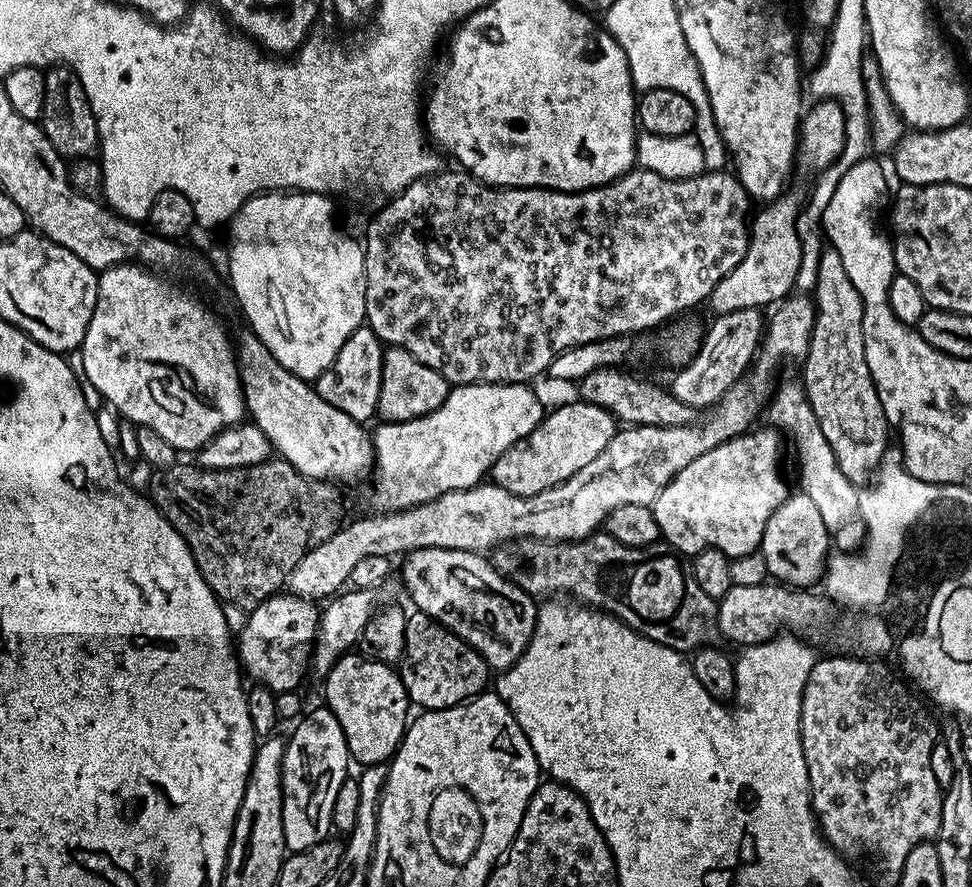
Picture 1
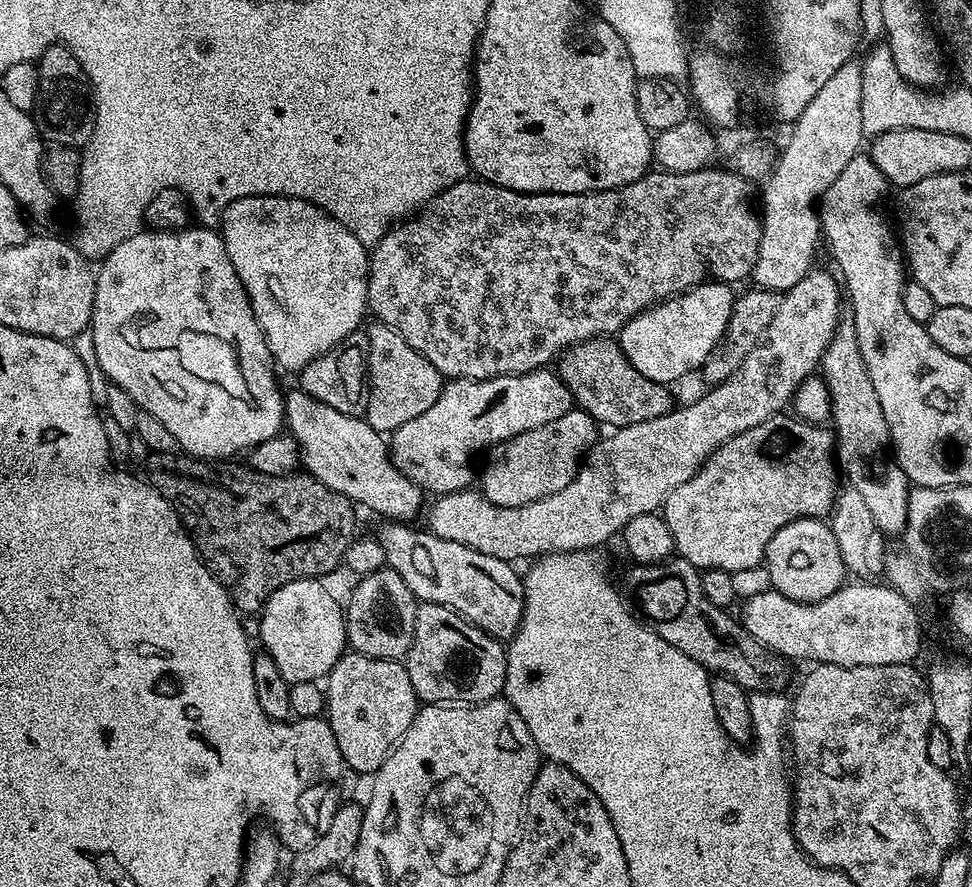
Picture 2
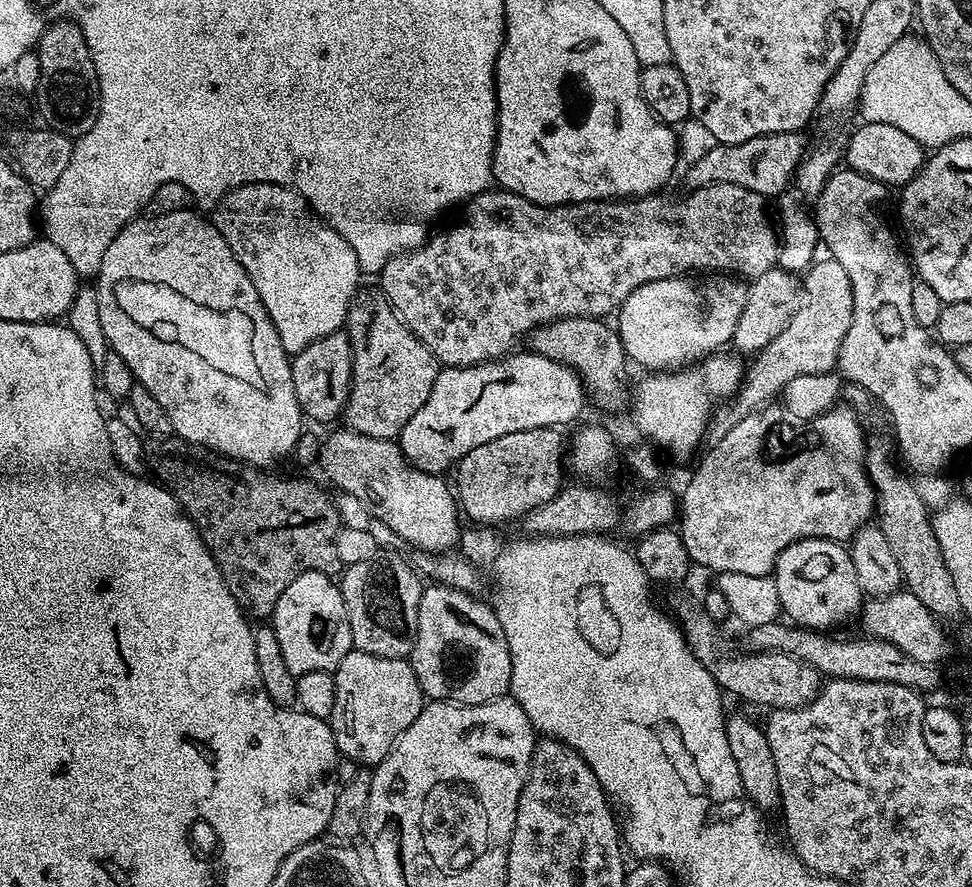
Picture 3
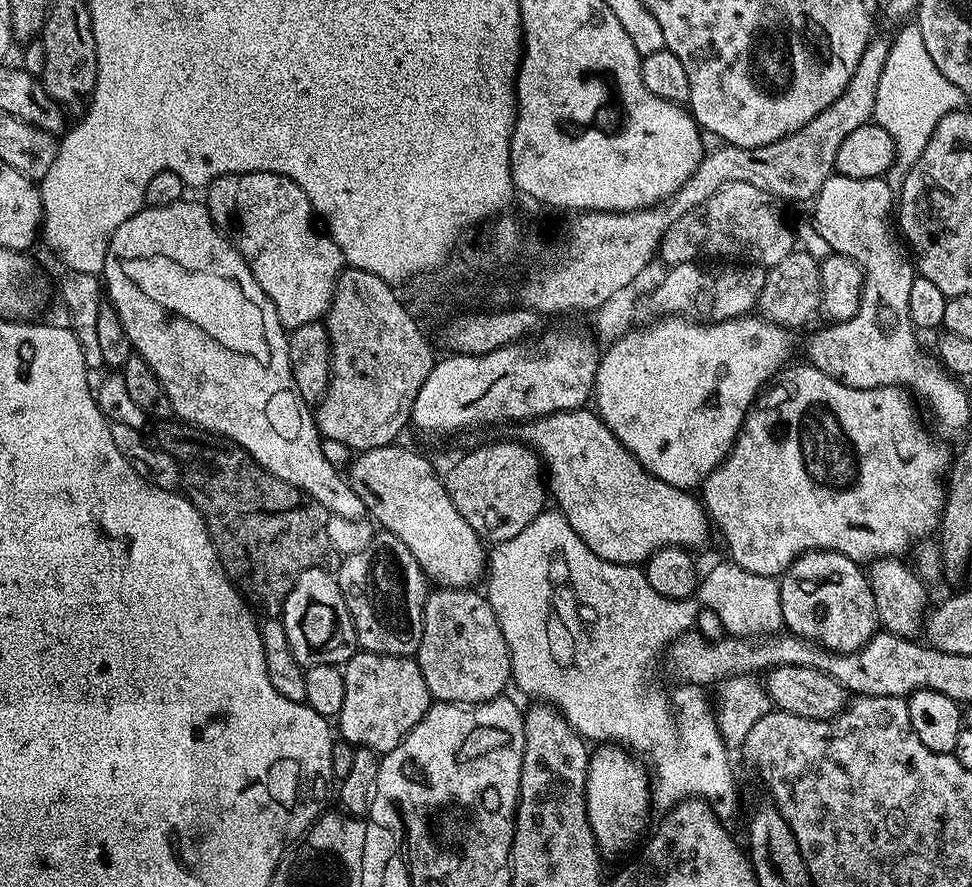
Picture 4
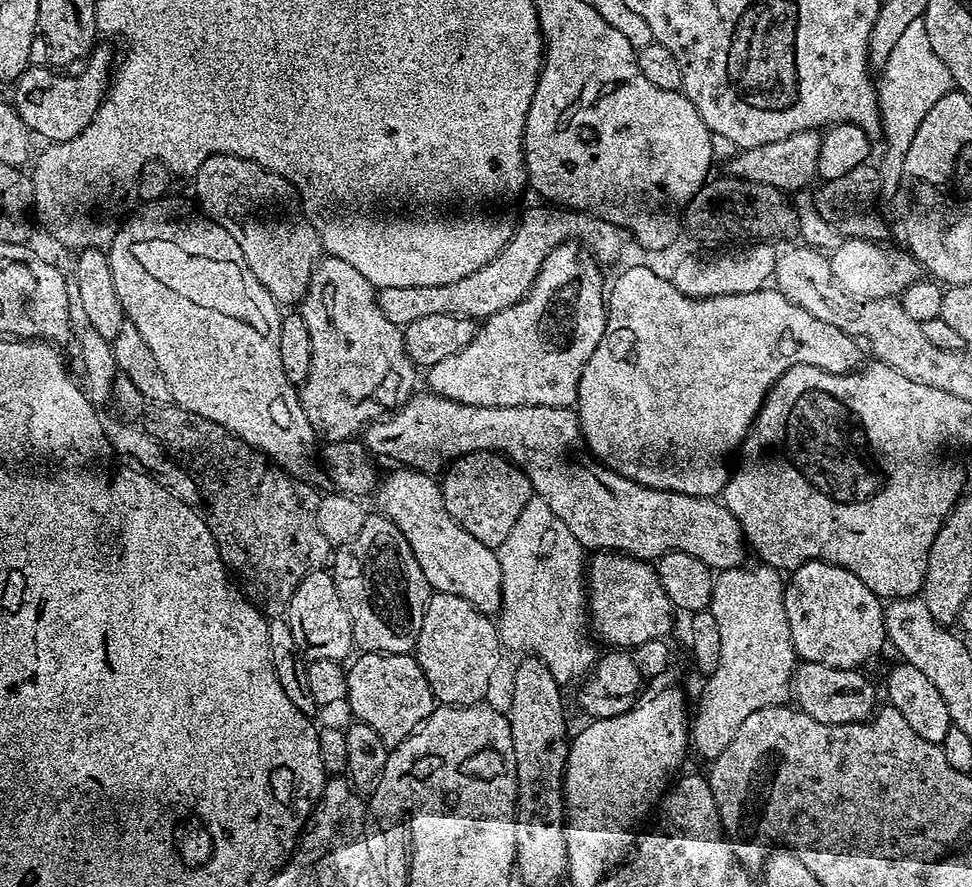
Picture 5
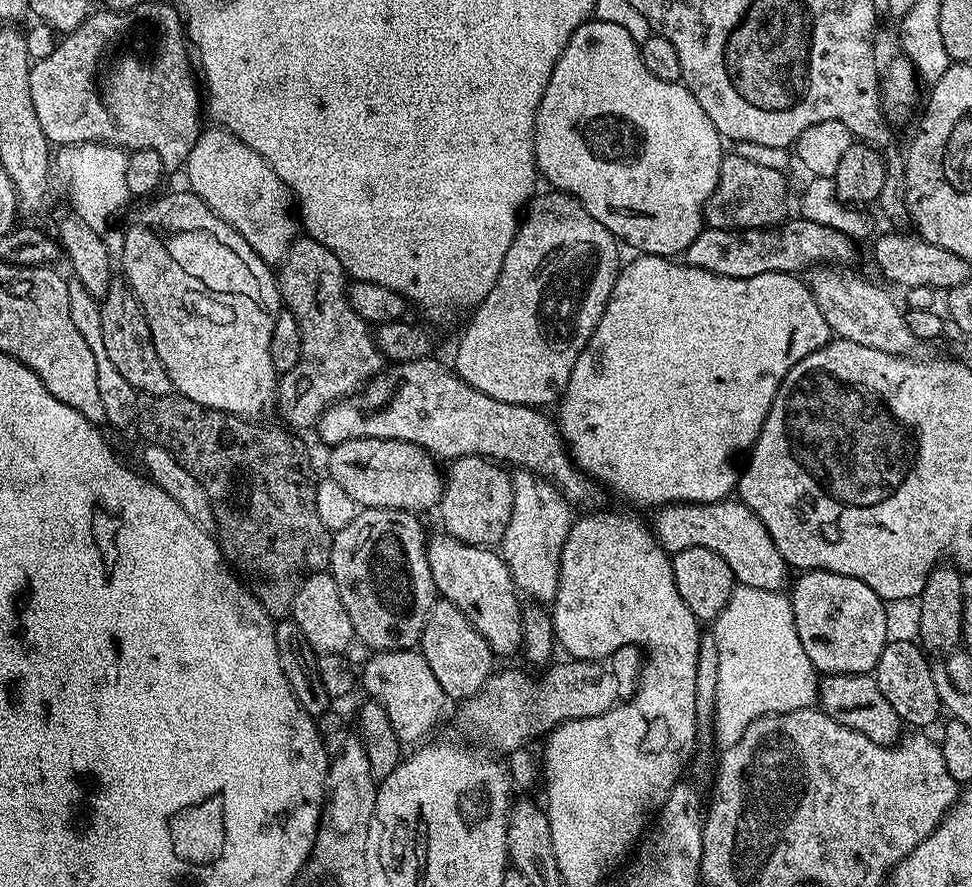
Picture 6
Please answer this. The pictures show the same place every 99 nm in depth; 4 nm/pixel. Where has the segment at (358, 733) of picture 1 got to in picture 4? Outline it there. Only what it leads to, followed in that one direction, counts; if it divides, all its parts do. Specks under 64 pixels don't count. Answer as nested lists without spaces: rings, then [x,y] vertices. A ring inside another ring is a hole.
[[[357,650],[342,671],[345,698],[338,715],[338,732],[356,748],[369,748],[377,754],[394,750],[434,703],[426,678],[422,678],[422,670],[411,656],[383,656]]]

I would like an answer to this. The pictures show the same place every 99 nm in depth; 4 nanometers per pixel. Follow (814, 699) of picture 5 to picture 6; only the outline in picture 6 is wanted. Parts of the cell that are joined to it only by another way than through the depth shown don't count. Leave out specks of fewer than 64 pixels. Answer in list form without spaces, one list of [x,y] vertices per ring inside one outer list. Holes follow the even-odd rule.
[[[845,672],[821,675],[818,680],[818,707],[827,716],[834,718],[834,722],[858,734],[866,734],[866,738],[870,738],[870,742],[875,744],[891,746],[897,743],[901,735],[900,716],[894,710],[894,706],[886,702],[886,696],[882,694],[882,690],[878,690],[875,679],[871,675],[855,676]]]

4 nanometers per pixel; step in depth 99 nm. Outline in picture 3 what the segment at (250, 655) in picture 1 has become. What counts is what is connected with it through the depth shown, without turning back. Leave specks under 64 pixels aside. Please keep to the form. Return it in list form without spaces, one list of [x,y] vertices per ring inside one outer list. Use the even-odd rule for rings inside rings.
[[[304,572],[298,578],[294,578],[294,582],[290,582],[290,586],[286,586],[286,590],[282,590],[282,598],[278,598],[278,602],[274,606],[270,623],[274,634],[278,634],[278,642],[282,645],[282,658],[286,658],[286,666],[290,666],[290,670],[295,676],[300,677],[308,671],[326,671],[332,672],[342,662],[342,658],[346,658],[348,652],[353,651],[352,647],[352,627],[348,621],[348,611],[344,605],[344,599],[340,593],[339,583],[327,572]]]

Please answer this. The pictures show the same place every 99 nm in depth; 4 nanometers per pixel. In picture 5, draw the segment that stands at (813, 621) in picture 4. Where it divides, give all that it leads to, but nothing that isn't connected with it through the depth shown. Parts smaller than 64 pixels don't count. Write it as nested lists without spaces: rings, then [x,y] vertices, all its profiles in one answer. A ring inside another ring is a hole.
[[[807,560],[801,564],[799,568],[791,573],[792,577],[787,577],[784,586],[784,605],[786,606],[786,622],[790,622],[790,638],[794,642],[794,650],[797,657],[801,661],[810,664],[825,664],[826,666],[834,666],[835,668],[854,668],[859,669],[860,664],[867,662],[871,656],[876,656],[880,652],[880,647],[886,644],[885,628],[884,628],[884,609],[881,597],[875,596],[870,590],[870,586],[866,586],[866,582],[862,582],[862,578],[858,578],[854,574],[850,574],[850,570],[846,570],[837,564],[828,564],[825,560]]]

